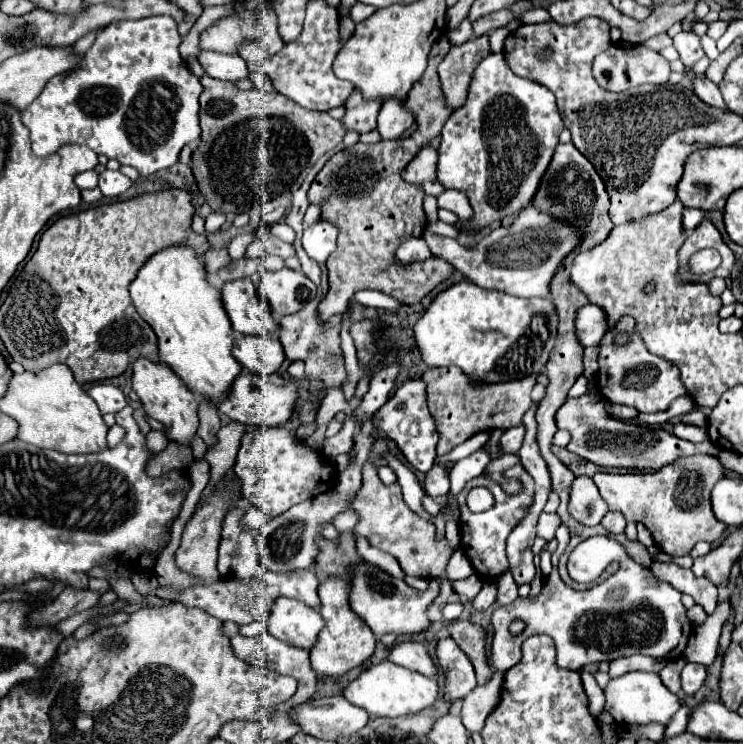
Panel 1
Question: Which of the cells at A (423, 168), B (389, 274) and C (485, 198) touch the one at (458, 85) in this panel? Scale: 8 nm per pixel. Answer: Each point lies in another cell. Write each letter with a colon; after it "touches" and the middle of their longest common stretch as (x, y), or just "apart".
A: apart
B: touches (440, 81)
C: touches (471, 80)

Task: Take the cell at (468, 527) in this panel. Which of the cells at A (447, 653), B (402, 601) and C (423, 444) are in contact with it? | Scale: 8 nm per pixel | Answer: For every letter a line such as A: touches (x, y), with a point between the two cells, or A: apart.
A: apart
B: apart
C: apart

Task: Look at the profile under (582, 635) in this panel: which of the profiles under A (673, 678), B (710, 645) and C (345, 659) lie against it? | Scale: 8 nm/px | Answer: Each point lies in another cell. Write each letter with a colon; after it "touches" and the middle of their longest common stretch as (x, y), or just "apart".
A: touches (674, 659)
B: touches (687, 641)
C: apart

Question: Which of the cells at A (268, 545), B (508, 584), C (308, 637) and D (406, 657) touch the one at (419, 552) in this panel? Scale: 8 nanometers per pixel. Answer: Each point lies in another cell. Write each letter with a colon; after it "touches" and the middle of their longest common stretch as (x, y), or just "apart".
A: touches (361, 482)
B: apart
C: apart
D: apart

